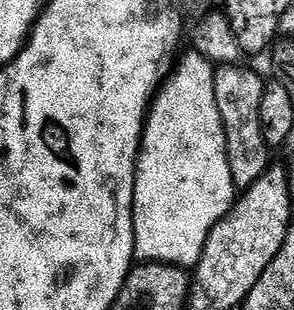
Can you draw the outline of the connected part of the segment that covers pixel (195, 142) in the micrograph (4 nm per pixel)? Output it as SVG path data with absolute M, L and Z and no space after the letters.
M203 52L188 54L161 84L144 122L144 136L136 158L134 235L136 257L144 263L195 266L214 226L236 204L238 190L228 162L228 144L216 98L216 69Z

